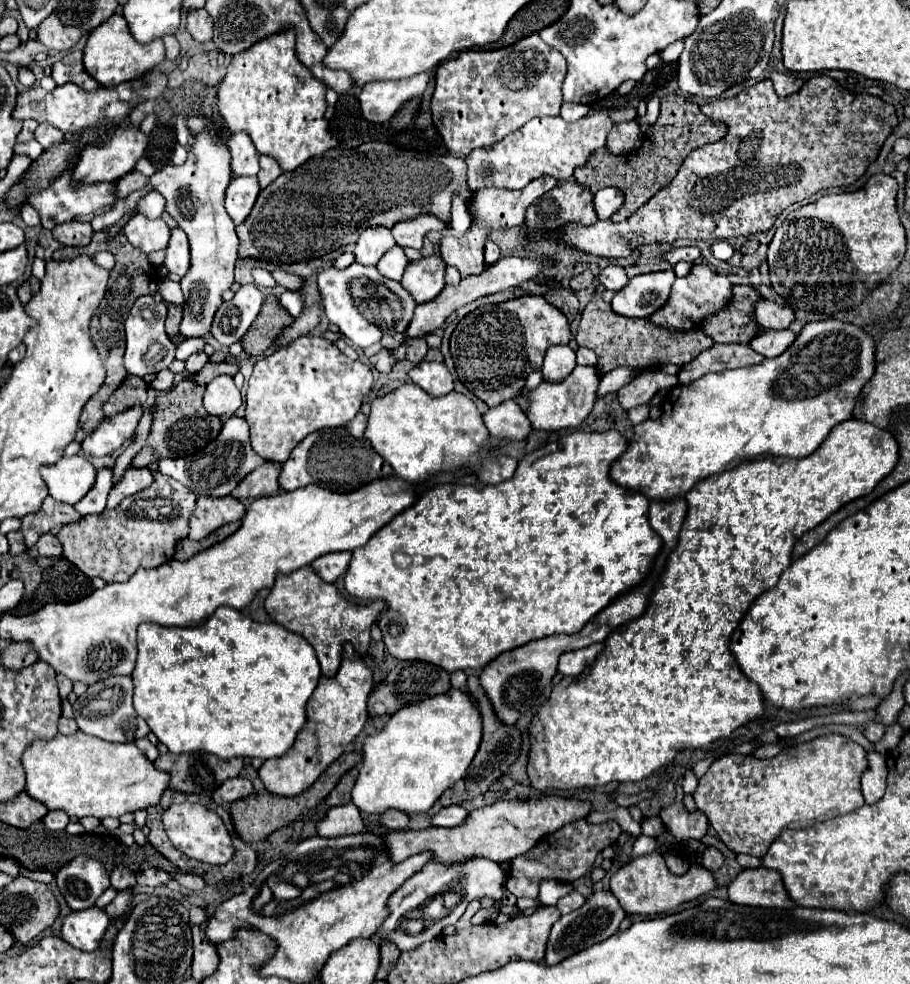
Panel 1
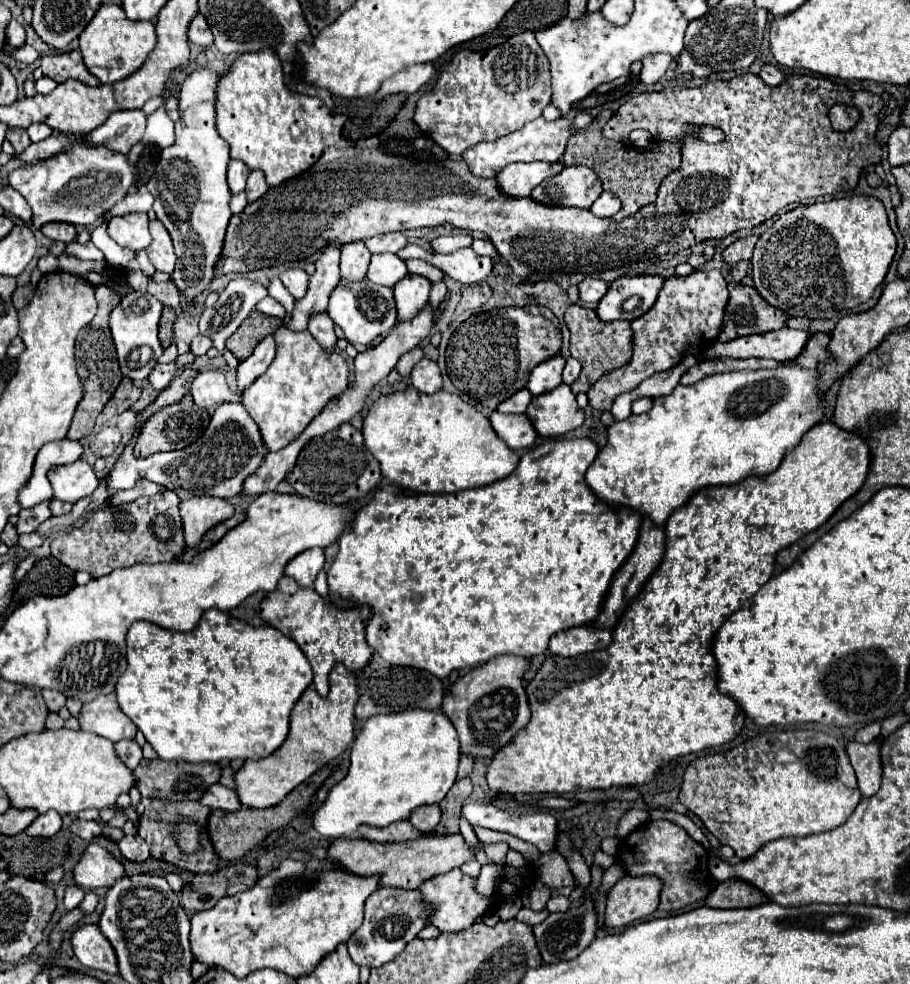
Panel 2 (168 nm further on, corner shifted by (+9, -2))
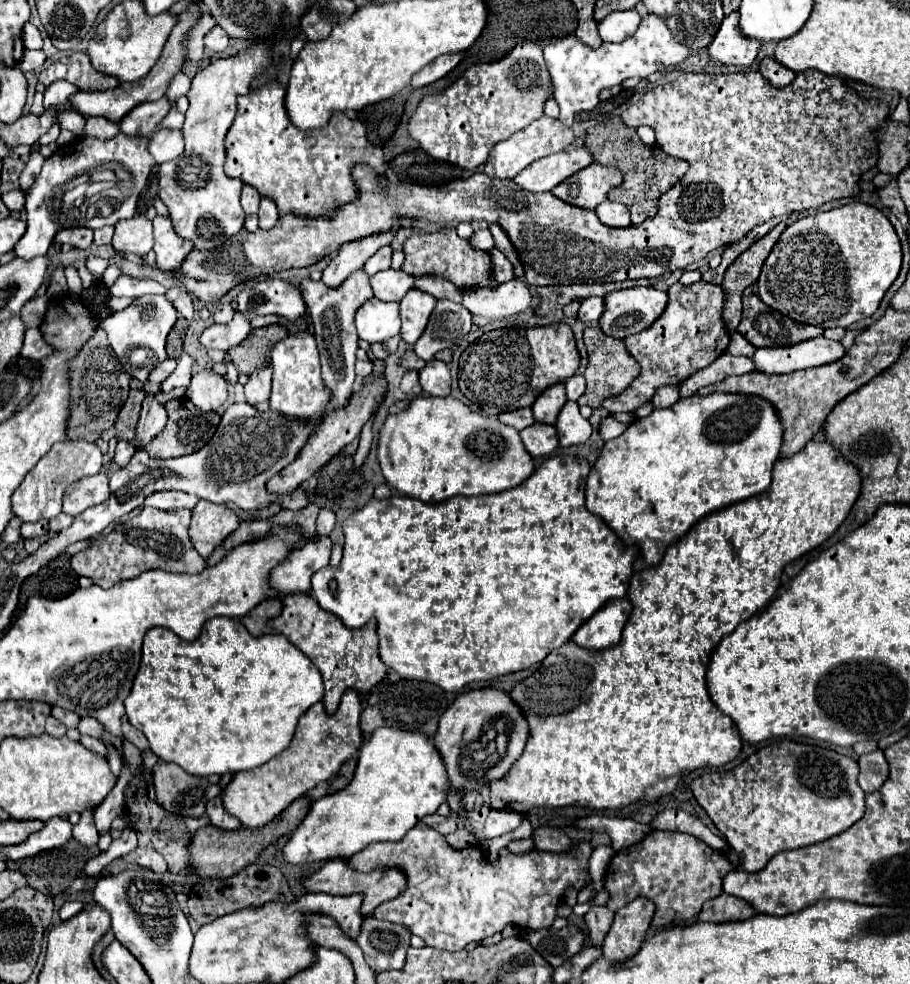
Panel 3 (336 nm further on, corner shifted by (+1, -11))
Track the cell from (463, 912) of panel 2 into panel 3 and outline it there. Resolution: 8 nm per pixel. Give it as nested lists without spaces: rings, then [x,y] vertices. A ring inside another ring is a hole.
[[[418,822],[398,844],[370,844],[366,852],[358,852],[348,864],[360,872],[384,866],[396,866],[408,872],[406,890],[398,898],[380,904],[370,916],[404,924],[428,946],[456,952],[464,950],[470,942],[502,932],[508,924],[532,930],[550,928],[564,890],[568,886],[582,890],[588,884],[590,854],[592,846],[580,842],[568,854],[532,850],[520,856],[508,854],[496,864],[490,864],[480,846],[454,850],[440,832]]]

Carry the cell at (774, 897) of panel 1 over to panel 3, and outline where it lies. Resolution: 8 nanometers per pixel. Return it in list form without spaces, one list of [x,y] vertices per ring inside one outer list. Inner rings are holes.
[[[720,894],[718,898],[704,904],[698,920],[702,922],[732,922],[752,918],[756,910],[742,898],[734,898],[730,894]]]

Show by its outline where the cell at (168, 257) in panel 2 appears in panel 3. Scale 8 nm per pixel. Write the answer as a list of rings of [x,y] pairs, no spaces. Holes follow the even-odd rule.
[[[164,216],[154,218],[154,254],[156,254],[158,268],[164,274],[174,276],[174,272],[182,268],[190,250],[192,250],[192,242],[182,240],[174,232],[170,218]]]

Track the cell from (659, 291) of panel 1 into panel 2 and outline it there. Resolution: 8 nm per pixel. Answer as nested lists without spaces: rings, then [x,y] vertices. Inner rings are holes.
[[[638,275],[638,277],[620,277],[610,283],[606,295],[598,303],[598,319],[610,321],[634,321],[644,315],[656,301],[664,285],[662,277]]]

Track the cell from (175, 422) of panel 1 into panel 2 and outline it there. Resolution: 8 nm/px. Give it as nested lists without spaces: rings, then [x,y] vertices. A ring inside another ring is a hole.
[[[184,395],[178,403],[162,407],[156,415],[152,415],[152,417],[148,419],[148,423],[144,425],[144,429],[142,429],[140,437],[138,437],[138,443],[136,443],[136,447],[134,447],[134,453],[136,453],[138,457],[148,457],[148,455],[158,453],[158,451],[184,449],[184,447],[192,445],[198,437],[202,437],[202,433],[206,431],[208,423],[210,423],[208,411],[196,407],[196,403],[192,401],[190,395]]]

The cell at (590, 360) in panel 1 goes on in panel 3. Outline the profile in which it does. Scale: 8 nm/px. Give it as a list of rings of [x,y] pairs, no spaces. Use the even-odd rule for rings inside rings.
[[[576,374],[576,376],[568,378],[568,380],[566,380],[566,394],[568,394],[568,400],[578,400],[578,398],[584,394],[584,388],[586,388],[584,376]]]

